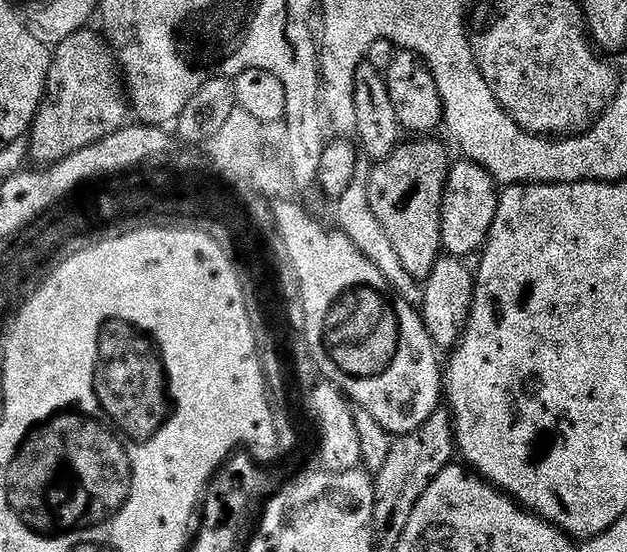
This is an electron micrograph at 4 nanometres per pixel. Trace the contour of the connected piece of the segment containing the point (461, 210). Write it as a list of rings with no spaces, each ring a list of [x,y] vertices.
[[[467,157],[461,160],[461,163],[453,162],[448,168],[448,180],[442,197],[440,245],[449,255],[469,257],[472,254],[475,256],[488,242],[488,234],[494,225],[494,213],[498,213],[501,188],[485,167]]]

